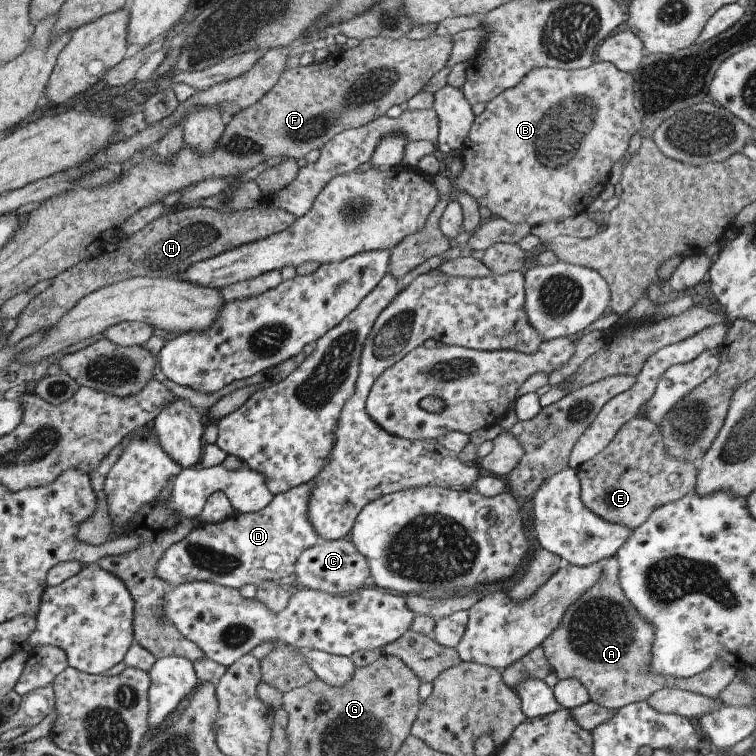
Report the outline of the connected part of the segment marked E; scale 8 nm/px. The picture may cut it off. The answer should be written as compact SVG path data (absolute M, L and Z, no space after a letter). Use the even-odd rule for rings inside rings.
M629 420L618 430L612 442L594 458L577 466L584 506L606 522L636 530L660 506L695 492L696 463L672 458L664 448L662 436L652 420Z

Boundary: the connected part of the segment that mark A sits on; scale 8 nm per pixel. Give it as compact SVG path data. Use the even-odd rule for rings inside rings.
M608 557L596 584L566 610L560 626L542 643L551 670L560 679L580 680L584 698L604 708L619 709L646 701L654 691L663 688L678 688L712 700L718 699L718 694L736 680L737 669L724 661L714 662L708 670L692 678L676 678L648 670L654 644L654 626L646 622L626 598L619 578L618 558Z

